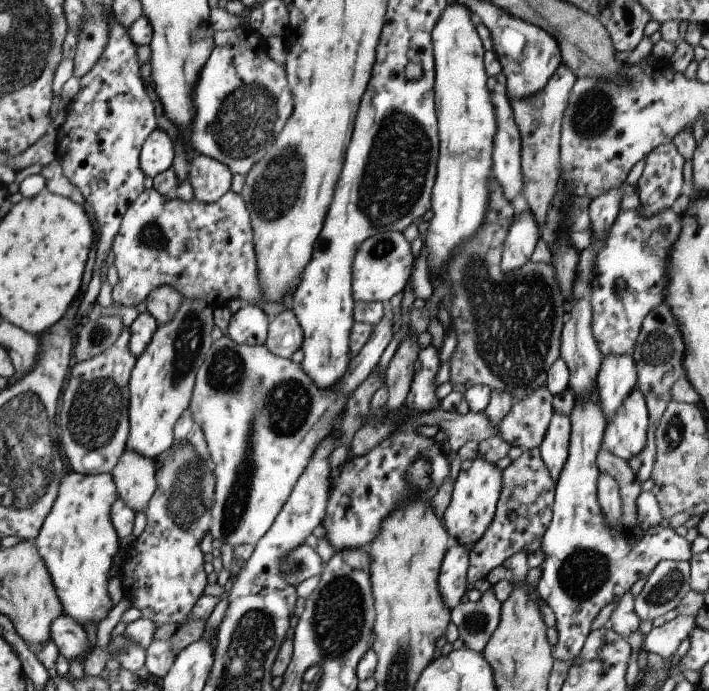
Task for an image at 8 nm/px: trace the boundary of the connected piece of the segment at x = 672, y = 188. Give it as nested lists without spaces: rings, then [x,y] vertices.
[[[672,142],[646,153],[642,173],[635,184],[640,202],[635,210],[641,217],[650,217],[670,208],[683,184],[683,162],[684,158]]]

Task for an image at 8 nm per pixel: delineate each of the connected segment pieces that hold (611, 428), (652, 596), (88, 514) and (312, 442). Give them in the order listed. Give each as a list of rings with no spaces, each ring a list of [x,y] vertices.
[[[635,384],[604,426],[600,448],[626,461],[644,447],[650,437],[650,428],[643,395]]]
[[[659,561],[646,576],[639,594],[634,598],[634,611],[640,620],[653,620],[674,610],[679,597],[690,590],[690,564],[688,561]]]
[[[68,469],[58,482],[51,510],[33,539],[61,601],[62,612],[81,626],[89,621],[97,625],[110,610],[105,583],[119,546],[109,511],[117,497],[110,473],[84,475]]]
[[[388,308],[385,309],[384,316],[385,317],[376,325],[372,326],[372,331],[367,342],[361,347],[361,350],[359,350],[356,356],[353,356],[353,358],[348,360],[346,371],[336,380],[336,383],[333,384],[330,389],[318,387],[306,376],[303,369],[300,368],[299,363],[291,361],[290,358],[284,359],[283,357],[275,356],[272,352],[267,350],[267,347],[264,344],[257,346],[240,345],[233,342],[228,336],[219,337],[217,340],[212,341],[210,347],[204,354],[202,363],[198,366],[190,401],[186,409],[190,412],[195,427],[199,427],[199,430],[203,432],[206,448],[209,453],[209,463],[214,478],[214,501],[212,502],[210,510],[210,526],[208,527],[208,532],[211,533],[213,539],[217,538],[217,540],[229,544],[229,546],[232,547],[243,543],[254,545],[265,534],[265,531],[271,526],[273,519],[277,516],[279,510],[281,510],[283,503],[287,500],[295,481],[301,476],[303,469],[307,466],[310,456],[314,453],[316,446],[320,444],[322,438],[327,437],[332,432],[334,425],[342,416],[349,395],[351,395],[353,390],[370,375],[370,372],[377,365],[381,352],[385,350],[385,346],[387,346],[387,343],[392,338],[392,314]]]

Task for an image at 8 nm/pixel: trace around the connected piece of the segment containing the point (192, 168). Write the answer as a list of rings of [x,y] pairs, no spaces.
[[[194,154],[188,163],[192,198],[202,203],[219,200],[230,190],[232,174],[224,164],[205,155]]]

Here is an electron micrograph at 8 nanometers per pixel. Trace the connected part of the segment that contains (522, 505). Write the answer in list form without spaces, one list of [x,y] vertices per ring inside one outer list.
[[[538,447],[530,448],[522,451],[521,455],[510,462],[501,472],[501,490],[496,504],[494,517],[489,523],[487,530],[483,536],[474,542],[468,552],[468,567],[466,570],[466,582],[473,584],[475,580],[485,579],[487,573],[495,566],[499,566],[502,562],[512,554],[523,551],[531,544],[535,538],[541,538],[547,524],[552,517],[552,504],[554,501],[553,489],[556,483],[551,478],[543,459],[541,458]]]

